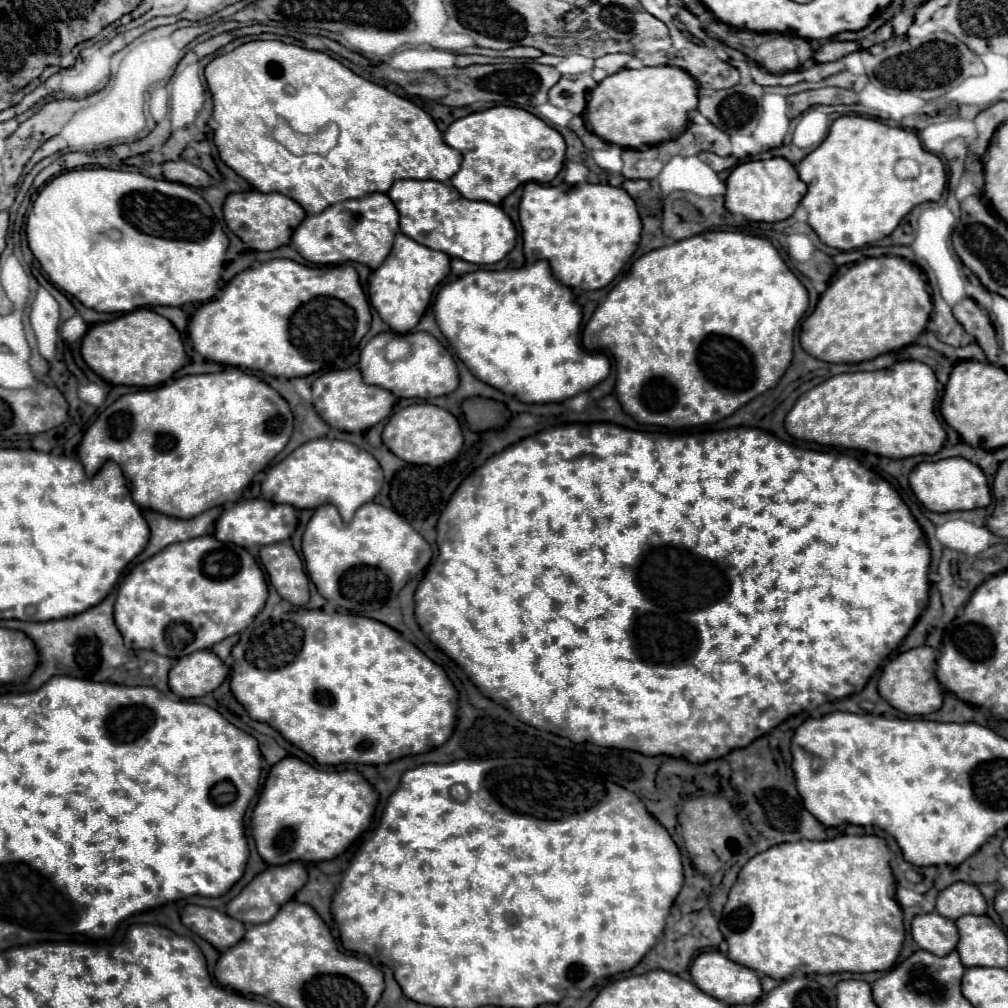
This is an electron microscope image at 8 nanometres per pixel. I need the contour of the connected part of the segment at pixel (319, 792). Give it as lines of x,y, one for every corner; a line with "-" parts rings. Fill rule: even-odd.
284,757
270,769
252,813
252,835
258,853
268,865
334,859
368,829
376,803
374,787
356,769
322,771
298,757

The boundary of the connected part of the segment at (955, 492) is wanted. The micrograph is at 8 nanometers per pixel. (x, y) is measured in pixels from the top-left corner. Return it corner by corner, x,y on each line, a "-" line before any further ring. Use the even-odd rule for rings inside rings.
950,457
950,459
936,461
936,463
920,463
910,473
910,487
914,495
918,497
918,501
934,513
988,507
992,501
988,481
982,469
962,457

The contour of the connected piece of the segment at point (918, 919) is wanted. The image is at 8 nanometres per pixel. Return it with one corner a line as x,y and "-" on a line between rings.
936,911
924,913
924,915
916,915
912,921
912,939
924,951
942,957
956,949
958,929
952,919
946,919

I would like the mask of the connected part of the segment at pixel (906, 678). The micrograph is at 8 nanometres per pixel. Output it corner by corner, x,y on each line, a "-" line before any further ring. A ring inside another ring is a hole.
922,645
916,649
910,649
906,653
896,655
892,661
888,661
882,669
878,691
880,695
898,711
906,715
930,715
940,709
942,705
942,689
934,675
936,665
936,649

